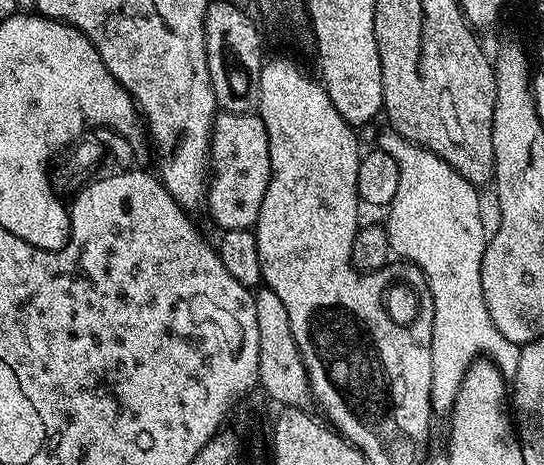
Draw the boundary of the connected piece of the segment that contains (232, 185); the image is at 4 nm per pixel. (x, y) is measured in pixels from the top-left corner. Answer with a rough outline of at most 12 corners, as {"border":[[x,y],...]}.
{"border":[[257,113],[215,117],[205,205],[249,230],[270,183]]}

